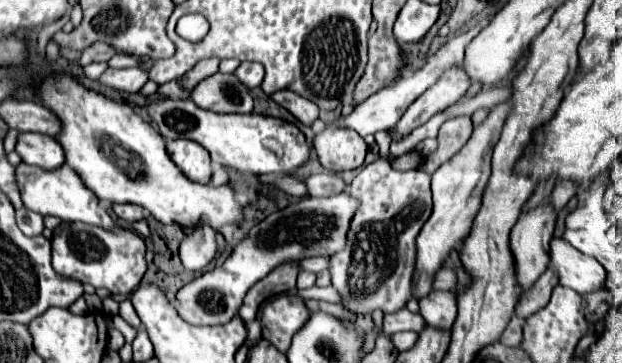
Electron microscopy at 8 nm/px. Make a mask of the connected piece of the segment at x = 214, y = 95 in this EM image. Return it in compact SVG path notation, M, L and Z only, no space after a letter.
M215 73L203 79L193 91L191 101L201 109L215 113L251 113L253 99L249 89L233 75Z

